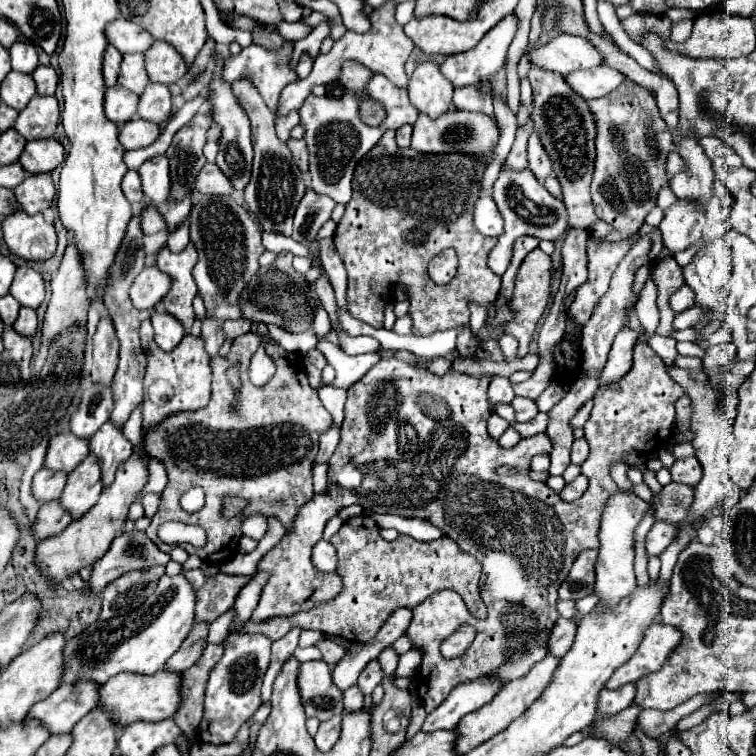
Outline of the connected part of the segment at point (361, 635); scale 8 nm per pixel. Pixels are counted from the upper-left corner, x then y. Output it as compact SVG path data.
M357 516L343 522L341 530L331 538L331 544L337 550L339 566L337 574L343 578L341 594L329 604L319 604L309 612L299 612L281 620L269 620L269 624L245 624L241 632L261 632L271 640L283 638L291 628L309 628L319 630L325 636L341 636L349 642L367 642L377 634L377 628L385 624L393 608L415 608L421 600L439 592L443 588L453 588L461 594L469 612L475 618L485 618L487 608L479 596L479 576L481 564L475 556L461 552L451 538L441 536L433 542L417 542L411 536L399 536L393 542L387 542L379 536L377 524L371 516Z

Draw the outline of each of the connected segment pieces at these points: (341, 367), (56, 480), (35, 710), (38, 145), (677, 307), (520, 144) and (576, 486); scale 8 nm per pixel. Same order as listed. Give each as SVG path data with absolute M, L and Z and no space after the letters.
M317 338L315 348L335 368L335 380L331 382L331 388L341 388L341 390L349 390L357 380L363 378L363 374L369 368L373 368L381 360L379 352L369 352L369 354L359 354L359 356L347 356L343 350L339 350L337 344L331 344L325 338Z
M41 468L33 476L31 494L35 500L41 500L41 502L59 500L61 492L65 488L65 480L67 480L67 476L57 476L57 472L49 472L47 468Z
M63 684L51 696L35 704L25 720L39 720L51 734L67 734L73 724L97 706L97 684Z
M55 138L45 140L31 140L21 154L21 164L29 174L53 172L65 160L65 150Z
M689 286L679 288L679 290L671 296L669 306L671 306L671 310L673 310L675 314L679 314L679 312L691 308L691 306L693 306L693 290L691 290Z
M529 120L525 128L517 130L515 144L513 144L513 148L511 148L509 156L507 156L507 166L509 168L525 168L527 166L527 138L533 132L531 128L533 128L533 124Z
M581 474L581 476L577 476L571 484L567 484L567 486L563 488L563 492L561 492L561 500L565 500L565 502L573 502L573 500L581 498L585 490L587 490L587 478Z

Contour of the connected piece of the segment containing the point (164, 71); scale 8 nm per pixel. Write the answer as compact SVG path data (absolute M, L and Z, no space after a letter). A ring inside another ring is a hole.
M155 40L145 50L145 70L151 82L161 84L173 84L187 72L185 60L181 60L181 54L163 40Z

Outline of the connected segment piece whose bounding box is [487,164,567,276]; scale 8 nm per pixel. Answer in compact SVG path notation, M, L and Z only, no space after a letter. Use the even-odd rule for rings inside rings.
M505 164L501 166L499 178L493 184L493 200L499 208L499 212L503 214L503 234L497 238L495 248L489 252L489 260L487 266L501 276L511 260L511 248L513 242L519 236L535 236L541 240L555 240L559 234L563 234L567 230L567 212L565 212L565 204L557 198L553 198L545 186L525 168L525 170L509 170L505 168Z

